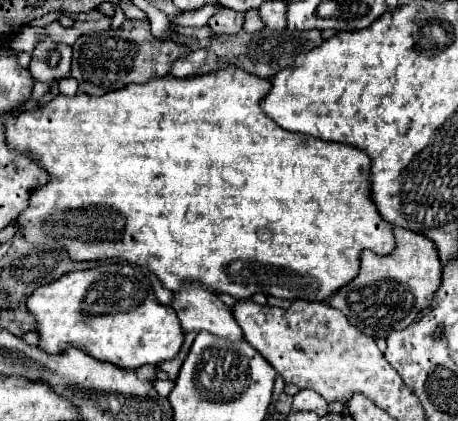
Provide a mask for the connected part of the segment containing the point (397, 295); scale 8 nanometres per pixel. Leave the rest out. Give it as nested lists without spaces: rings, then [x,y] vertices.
[[[392,227],[392,231],[396,237],[396,249],[390,255],[376,255],[368,249],[362,251],[358,275],[328,299],[328,303],[342,311],[362,333],[376,339],[386,339],[392,331],[408,327],[416,315],[430,305],[434,289],[440,287],[442,275],[434,241],[408,229]]]

